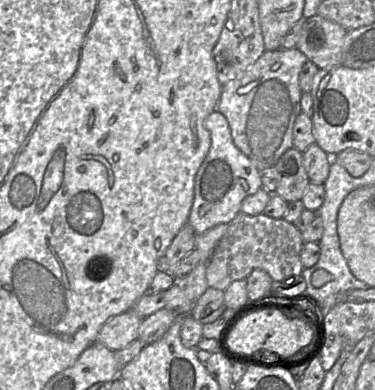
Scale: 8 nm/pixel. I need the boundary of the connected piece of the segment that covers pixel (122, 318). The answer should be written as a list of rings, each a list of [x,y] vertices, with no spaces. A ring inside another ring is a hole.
[[[130,309],[112,317],[101,328],[96,342],[112,351],[119,351],[138,339],[138,329],[144,318]]]

